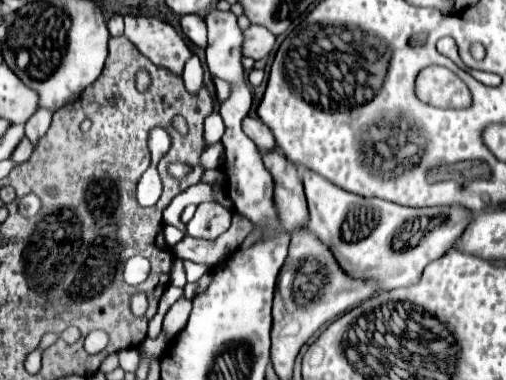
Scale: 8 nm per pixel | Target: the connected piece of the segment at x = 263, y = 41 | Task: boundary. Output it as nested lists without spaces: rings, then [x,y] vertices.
[[[249,25],[243,31],[243,45],[241,45],[241,53],[251,57],[251,59],[263,59],[269,55],[269,51],[273,49],[275,37],[273,33],[269,33],[265,27],[257,27],[257,25]]]

